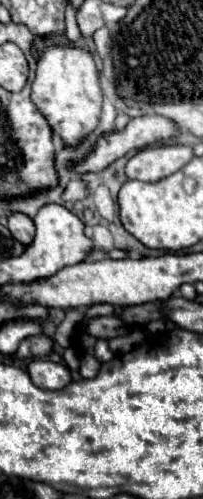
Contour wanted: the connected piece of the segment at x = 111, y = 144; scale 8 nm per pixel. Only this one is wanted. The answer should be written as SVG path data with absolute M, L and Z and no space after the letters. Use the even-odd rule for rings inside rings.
M159 114L133 118L123 130L105 132L97 140L95 148L81 162L75 162L73 168L77 174L101 172L111 162L125 156L129 150L141 150L157 140L173 136L175 132L177 126L169 118L163 118Z

